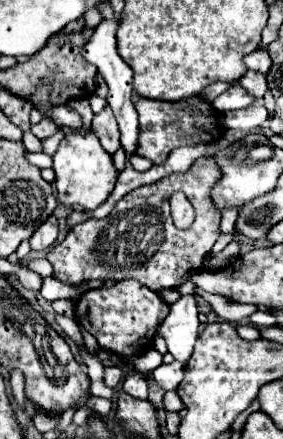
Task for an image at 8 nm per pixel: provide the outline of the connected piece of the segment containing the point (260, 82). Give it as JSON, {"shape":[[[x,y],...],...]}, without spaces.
{"shape":[[[245,72],[245,76],[241,76],[235,84],[239,84],[243,90],[247,90],[255,100],[261,100],[263,94],[265,94],[265,88],[267,88],[267,82],[265,82],[265,74],[259,74],[259,72]]]}

